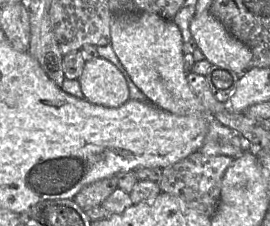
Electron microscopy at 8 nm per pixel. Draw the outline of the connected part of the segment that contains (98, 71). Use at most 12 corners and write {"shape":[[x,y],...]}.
{"shape":[[103,58],[85,61],[84,99],[116,108],[129,100],[124,76]]}

